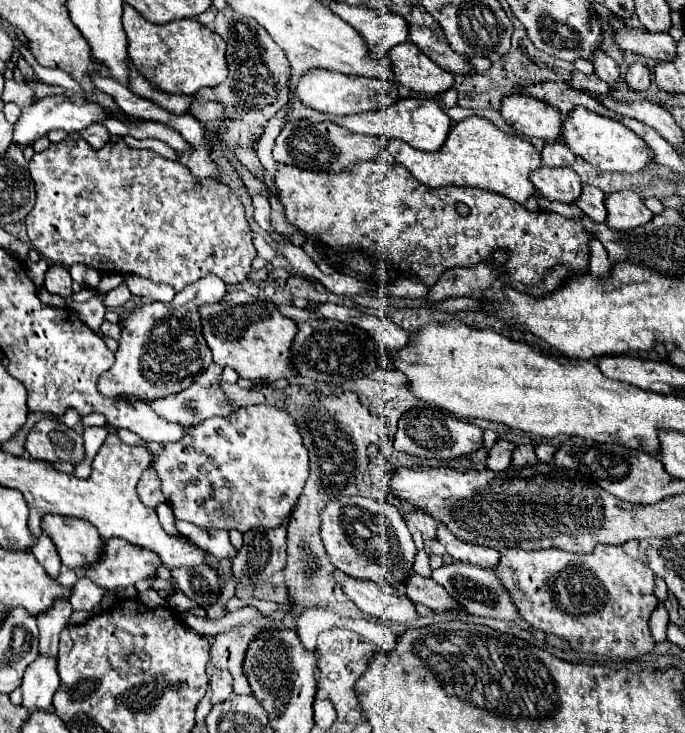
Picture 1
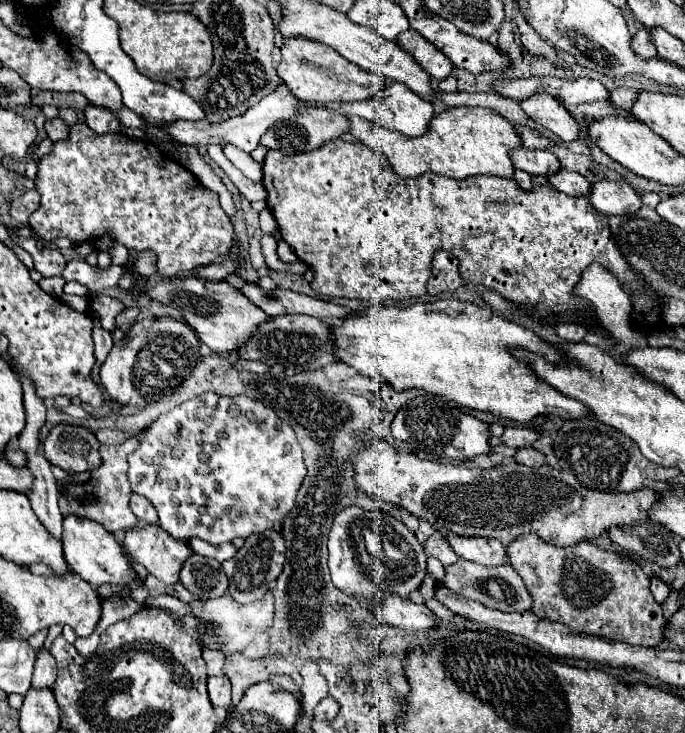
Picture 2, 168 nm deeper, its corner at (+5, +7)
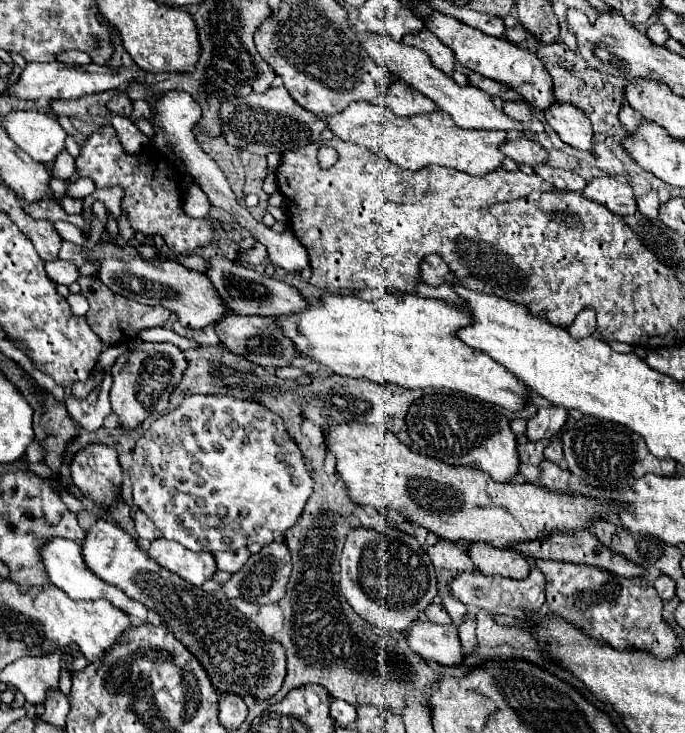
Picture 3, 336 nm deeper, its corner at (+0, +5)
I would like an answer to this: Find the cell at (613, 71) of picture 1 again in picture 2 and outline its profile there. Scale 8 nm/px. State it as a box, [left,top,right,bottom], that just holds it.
[610,87,640,111]

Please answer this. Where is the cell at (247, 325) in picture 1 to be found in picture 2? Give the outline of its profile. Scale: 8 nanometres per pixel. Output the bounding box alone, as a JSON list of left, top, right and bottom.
[150,275,268,355]

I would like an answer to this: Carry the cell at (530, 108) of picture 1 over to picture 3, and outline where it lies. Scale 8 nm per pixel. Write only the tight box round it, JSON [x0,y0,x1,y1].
[545,101,593,151]

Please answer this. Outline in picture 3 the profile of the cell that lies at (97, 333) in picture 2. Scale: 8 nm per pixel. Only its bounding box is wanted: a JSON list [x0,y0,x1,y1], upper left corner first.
[65,373,111,431]

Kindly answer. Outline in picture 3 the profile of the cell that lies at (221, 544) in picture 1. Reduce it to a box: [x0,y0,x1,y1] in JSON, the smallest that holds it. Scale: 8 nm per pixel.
[215,549,249,573]

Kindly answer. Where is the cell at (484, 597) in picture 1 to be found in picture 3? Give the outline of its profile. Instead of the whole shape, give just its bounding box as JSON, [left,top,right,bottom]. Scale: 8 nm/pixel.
[451,567,545,613]

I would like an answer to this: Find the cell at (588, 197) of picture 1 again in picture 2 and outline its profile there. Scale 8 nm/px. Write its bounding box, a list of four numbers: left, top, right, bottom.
[548,169,590,197]

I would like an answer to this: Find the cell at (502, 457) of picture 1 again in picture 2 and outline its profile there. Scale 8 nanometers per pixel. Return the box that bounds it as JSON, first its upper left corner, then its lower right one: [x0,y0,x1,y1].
[502,427,538,447]

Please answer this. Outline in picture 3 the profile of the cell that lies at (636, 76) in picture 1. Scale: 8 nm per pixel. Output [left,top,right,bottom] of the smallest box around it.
[647,23,669,45]

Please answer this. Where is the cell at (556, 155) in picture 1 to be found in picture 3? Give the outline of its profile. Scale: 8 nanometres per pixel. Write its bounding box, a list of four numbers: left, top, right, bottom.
[503,101,543,135]

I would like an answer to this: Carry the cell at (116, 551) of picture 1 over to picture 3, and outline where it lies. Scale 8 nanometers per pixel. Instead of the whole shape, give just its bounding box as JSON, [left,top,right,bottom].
[147,539,217,585]

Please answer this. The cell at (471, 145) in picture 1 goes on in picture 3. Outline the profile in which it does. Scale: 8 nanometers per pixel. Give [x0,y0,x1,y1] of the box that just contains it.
[325,101,507,175]

